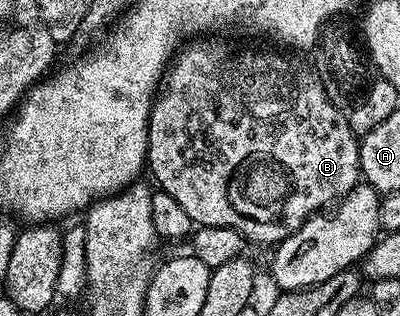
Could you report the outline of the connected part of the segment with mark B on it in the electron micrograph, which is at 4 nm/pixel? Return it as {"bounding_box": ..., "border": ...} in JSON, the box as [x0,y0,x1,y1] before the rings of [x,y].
{"bounding_box":[146,37,361,245],"border":[[[208,37],[203,41],[192,41],[181,46],[178,53],[173,55],[172,62],[168,64],[162,86],[152,100],[152,112],[148,118],[146,167],[149,172],[152,170],[152,175],[156,178],[155,186],[161,191],[170,193],[170,197],[174,197],[174,201],[178,201],[178,205],[186,209],[186,214],[192,218],[193,224],[201,227],[210,225],[228,227],[231,231],[237,231],[244,236],[249,244],[275,245],[293,235],[313,215],[331,208],[347,195],[350,188],[361,182],[358,136],[350,129],[347,114],[333,104],[330,97],[326,95],[319,70],[315,66],[312,68],[306,60],[299,59],[296,56],[299,54],[283,55],[282,52],[271,51],[268,47],[239,47],[228,39],[216,38],[220,37]]]}

